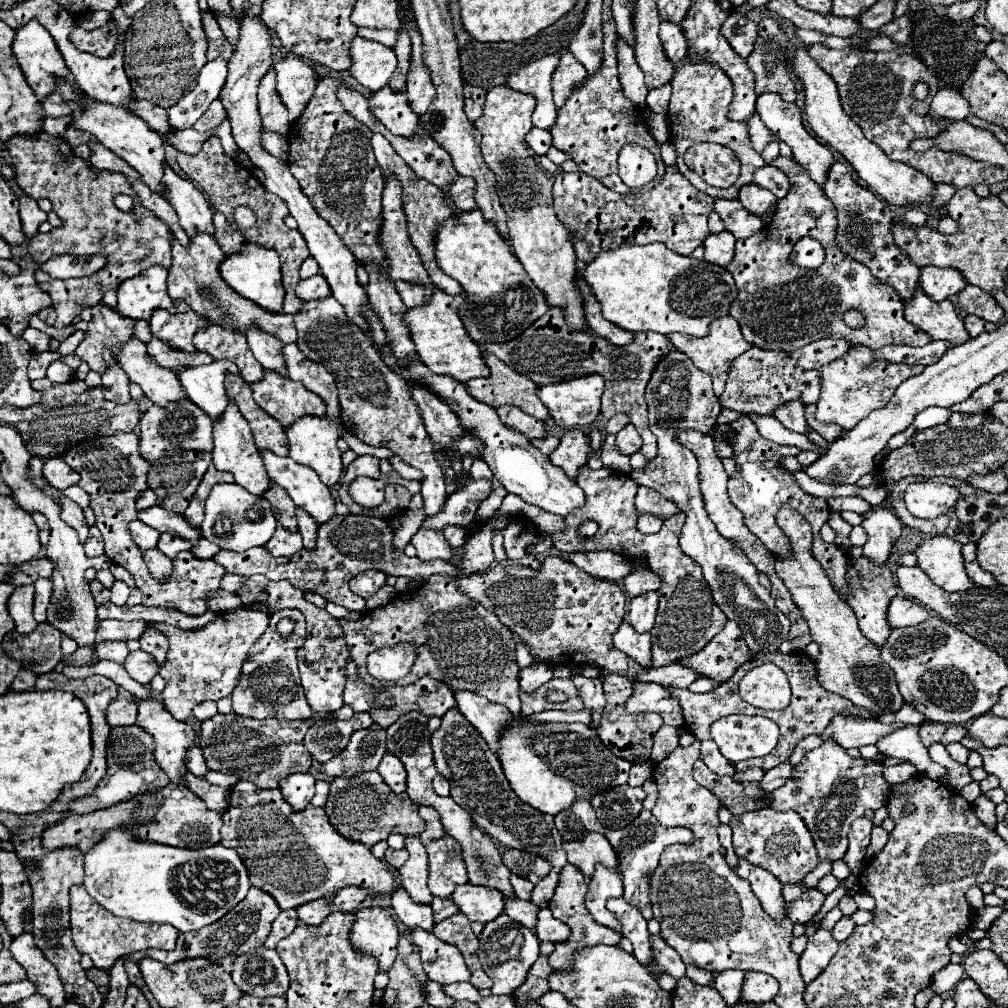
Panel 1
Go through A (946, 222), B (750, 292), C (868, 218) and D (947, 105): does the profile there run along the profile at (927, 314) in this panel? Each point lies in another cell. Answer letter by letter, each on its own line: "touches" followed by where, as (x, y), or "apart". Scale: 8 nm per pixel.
A: apart
B: touches (914, 323)
C: touches (912, 295)
D: apart

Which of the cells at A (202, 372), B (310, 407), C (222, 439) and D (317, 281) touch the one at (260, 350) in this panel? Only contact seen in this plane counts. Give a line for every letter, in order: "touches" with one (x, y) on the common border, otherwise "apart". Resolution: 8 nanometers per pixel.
A: apart
B: touches (276, 371)
C: apart
D: apart

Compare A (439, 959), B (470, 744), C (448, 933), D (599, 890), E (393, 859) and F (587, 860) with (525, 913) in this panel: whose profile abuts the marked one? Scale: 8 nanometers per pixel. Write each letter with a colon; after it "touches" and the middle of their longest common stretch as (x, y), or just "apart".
A: apart
B: touches (534, 903)
C: apart
D: apart
E: apart
F: apart

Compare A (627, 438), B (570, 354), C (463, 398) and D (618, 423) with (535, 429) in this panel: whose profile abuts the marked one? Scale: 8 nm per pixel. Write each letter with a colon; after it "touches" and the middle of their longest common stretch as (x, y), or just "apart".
A: apart
B: apart
C: touches (510, 427)
D: apart

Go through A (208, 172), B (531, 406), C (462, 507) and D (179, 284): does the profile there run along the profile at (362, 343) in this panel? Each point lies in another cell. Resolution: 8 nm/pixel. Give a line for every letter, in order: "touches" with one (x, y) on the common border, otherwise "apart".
A: touches (301, 309)
B: apart
C: touches (441, 508)
D: touches (295, 328)

